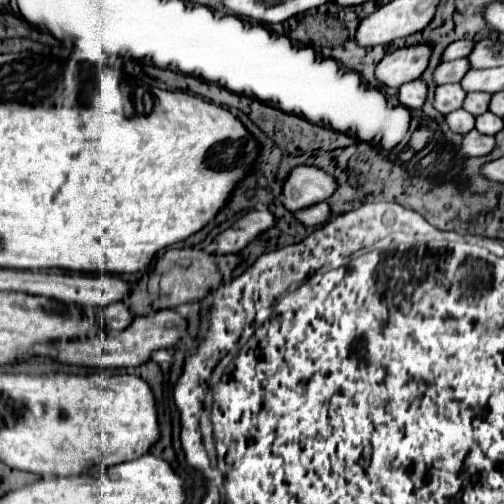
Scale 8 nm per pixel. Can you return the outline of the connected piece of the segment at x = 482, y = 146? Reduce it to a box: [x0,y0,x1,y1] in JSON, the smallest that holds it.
[459,129,495,157]

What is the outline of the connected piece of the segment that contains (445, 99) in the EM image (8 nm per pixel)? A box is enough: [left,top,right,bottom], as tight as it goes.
[435,83,465,115]

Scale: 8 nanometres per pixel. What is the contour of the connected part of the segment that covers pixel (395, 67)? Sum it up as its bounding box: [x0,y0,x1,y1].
[377,43,433,87]

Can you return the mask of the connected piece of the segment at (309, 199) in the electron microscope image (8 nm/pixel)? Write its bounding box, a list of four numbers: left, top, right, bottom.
[283,167,337,211]

